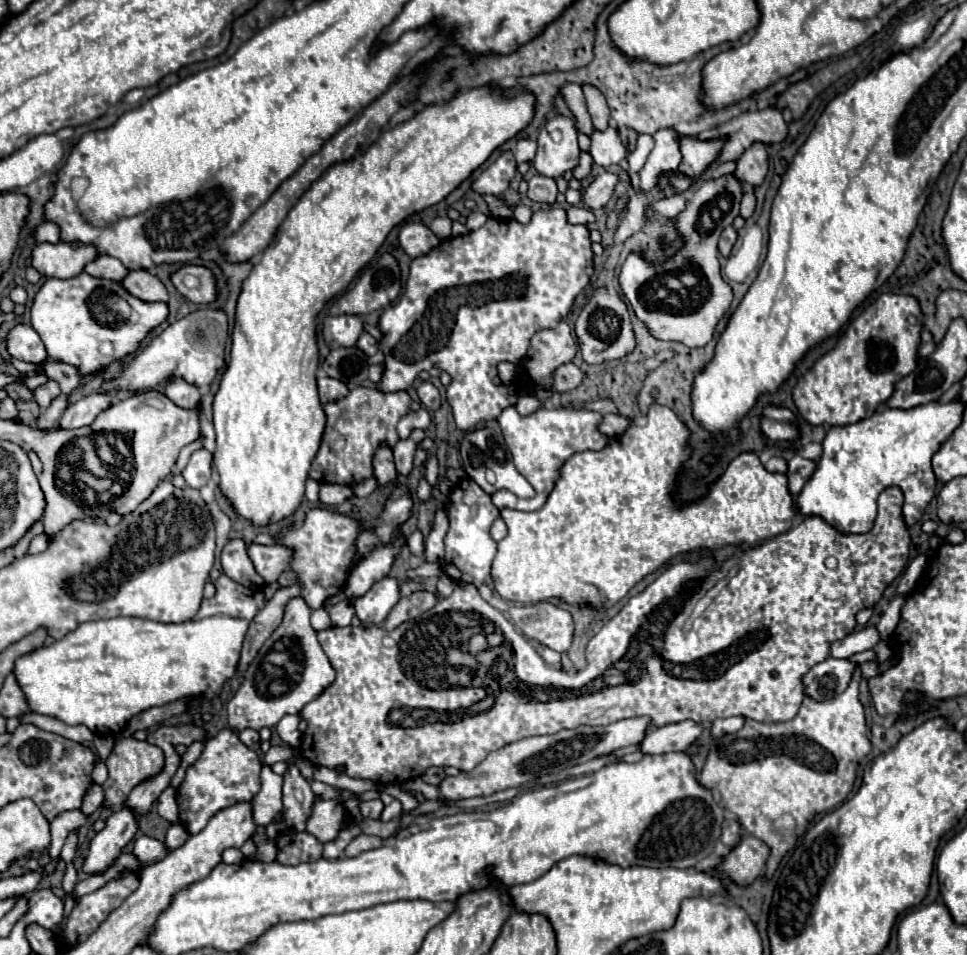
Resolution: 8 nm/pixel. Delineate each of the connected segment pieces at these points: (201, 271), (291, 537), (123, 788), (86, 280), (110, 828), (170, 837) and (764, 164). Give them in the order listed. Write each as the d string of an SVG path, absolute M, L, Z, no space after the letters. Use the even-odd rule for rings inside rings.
M182 265L178 271L174 271L170 275L170 279L172 279L174 287L178 289L178 293L182 297L186 297L190 303L204 305L204 303L216 301L216 297L218 297L216 277L204 265ZM190 277L194 281L188 281Z
M310 509L302 527L282 529L280 543L294 549L292 569L298 573L298 579L302 583L302 597L310 605L310 609L320 609L328 597L344 591L344 583L348 581L350 571L360 561L356 539L362 531L362 521L328 509Z
M120 737L114 741L112 753L106 759L106 767L108 767L108 779L102 785L104 793L106 793L106 805L110 805L114 809L120 809L126 795L136 785L140 785L146 779L152 779L154 775L158 775L164 769L164 753L162 753L162 749L158 749L158 747L154 747L146 741L136 741L132 737L128 737L128 739Z
M80 273L70 279L46 279L36 293L30 315L32 327L44 341L48 355L88 375L138 351L146 335L166 321L168 305L140 301L118 281L104 281Z
M120 809L112 813L112 817L106 821L106 827L92 839L88 857L82 863L82 871L88 875L108 871L122 855L122 849L134 839L136 829L138 823L130 809Z
M172 823L170 825L170 829L168 829L168 833L166 833L166 839L164 839L164 843L166 843L166 847L170 849L170 851L174 851L174 849L178 849L180 845L184 845L186 841L188 841L188 831L180 825L180 823Z
M754 143L750 149L744 151L744 155L736 161L736 171L734 177L740 183L750 183L758 187L768 173L768 153L766 145Z

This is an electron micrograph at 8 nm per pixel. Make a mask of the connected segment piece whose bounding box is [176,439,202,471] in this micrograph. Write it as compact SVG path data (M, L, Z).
M198 439L196 443L190 443L190 445L186 445L182 451L180 451L180 457L178 457L178 461L176 461L176 467L182 471L184 467L186 467L186 463L188 463L188 459L190 459L190 455L196 451L196 449L200 449L202 447L202 441Z

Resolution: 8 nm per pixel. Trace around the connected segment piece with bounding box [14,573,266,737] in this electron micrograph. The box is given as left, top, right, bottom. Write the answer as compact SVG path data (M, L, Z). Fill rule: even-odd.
M220 575L216 581L216 595L212 599L204 599L202 605L200 605L200 611L196 613L194 619L190 621L184 621L184 623L158 623L158 621L150 621L150 619L140 619L140 617L114 617L114 619L104 619L104 621L88 621L88 623L82 623L78 625L74 631L70 631L68 635L64 635L60 641L52 643L50 647L40 647L38 651L32 651L30 655L24 655L16 661L16 667L14 667L14 675L18 679L18 685L22 687L26 699L28 699L28 705L34 713L40 713L40 715L50 715L50 717L56 717L68 725L86 725L94 735L112 735L116 737L118 731L122 731L128 721L132 717L136 717L138 713L150 709L150 707L160 707L160 705L166 705L166 703L174 703L178 699L190 699L194 697L192 701L188 701L188 711L190 707L200 707L204 701L208 699L214 699L216 695L220 695L222 691L222 685L234 675L236 671L236 665L238 665L238 655L240 655L240 649L242 649L242 641L246 637L246 631L248 631L248 625L250 621L254 619L254 615L266 605L266 597L264 597L264 591L262 589L248 589L248 587L242 587L240 583L232 581L228 575Z

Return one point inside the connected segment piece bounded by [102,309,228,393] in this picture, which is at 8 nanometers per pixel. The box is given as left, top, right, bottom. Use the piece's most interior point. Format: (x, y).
(193, 348)

